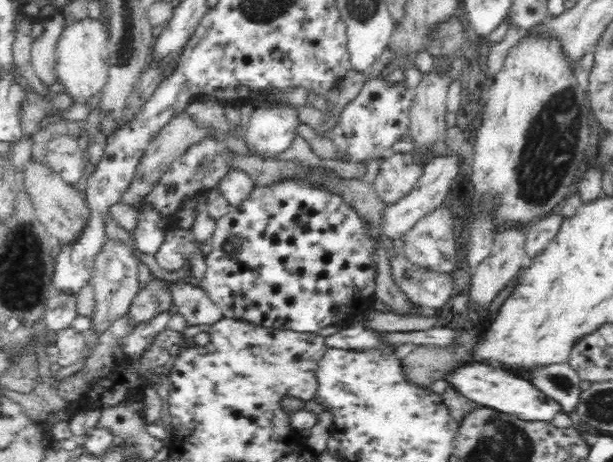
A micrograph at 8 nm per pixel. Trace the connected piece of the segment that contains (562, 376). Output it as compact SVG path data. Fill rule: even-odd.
M569 363L544 366L530 374L534 374L532 384L538 390L560 402L564 412L574 412L580 394L581 379Z

